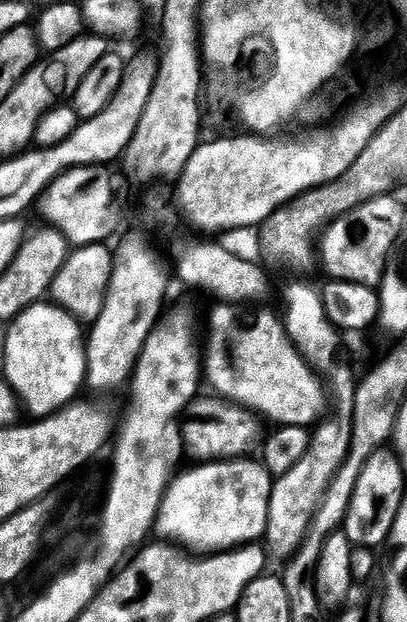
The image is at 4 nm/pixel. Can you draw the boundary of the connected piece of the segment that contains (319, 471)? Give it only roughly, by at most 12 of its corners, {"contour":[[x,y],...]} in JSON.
{"contour":[[354,388],[306,452],[274,480],[265,547],[285,561],[302,547],[352,442]]}

